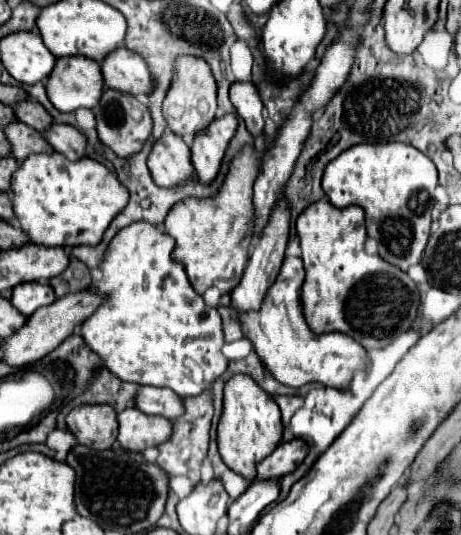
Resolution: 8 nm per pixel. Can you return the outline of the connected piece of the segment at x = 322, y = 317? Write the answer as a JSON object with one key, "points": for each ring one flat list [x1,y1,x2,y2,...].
{"points":[[327,198,309,204,297,218,297,236,301,242,301,260,305,264,305,284,301,288,301,300,305,306,307,324,315,334,323,332,345,332,363,348,383,348,393,336,409,330,415,320,419,306,419,290,417,284,399,268,379,260,379,256,371,256,365,252,365,212,359,206,335,208]]}

